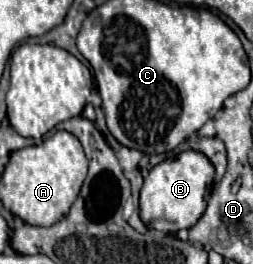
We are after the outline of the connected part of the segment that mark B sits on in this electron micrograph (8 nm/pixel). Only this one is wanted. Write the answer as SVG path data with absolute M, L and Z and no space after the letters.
M185 150L177 158L167 158L151 168L149 176L141 188L141 220L147 228L177 232L181 228L191 228L205 208L205 194L215 178L215 166L203 152Z

